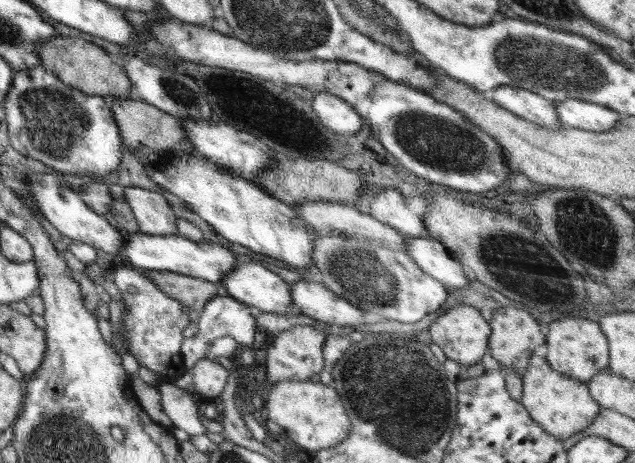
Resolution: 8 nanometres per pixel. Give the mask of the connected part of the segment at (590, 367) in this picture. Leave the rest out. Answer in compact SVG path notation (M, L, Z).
M568 316L553 321L548 329L548 336L545 338L548 353L545 359L550 364L550 368L587 383L609 367L609 343L598 322Z

